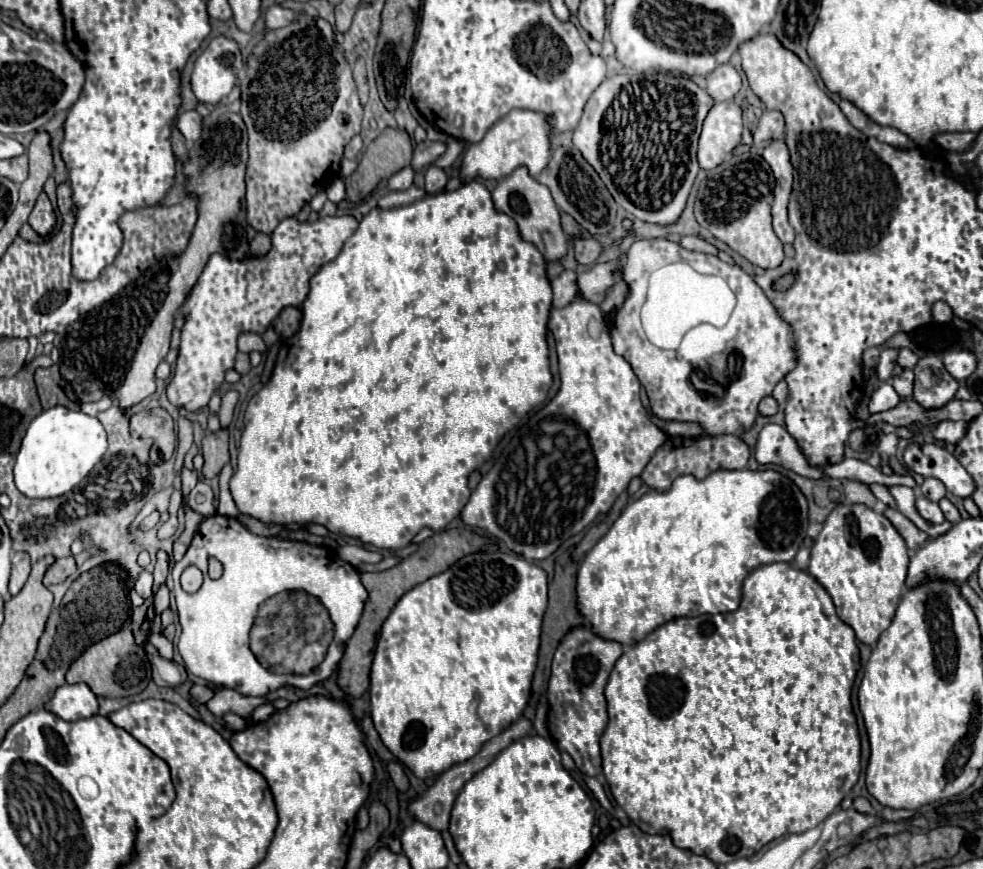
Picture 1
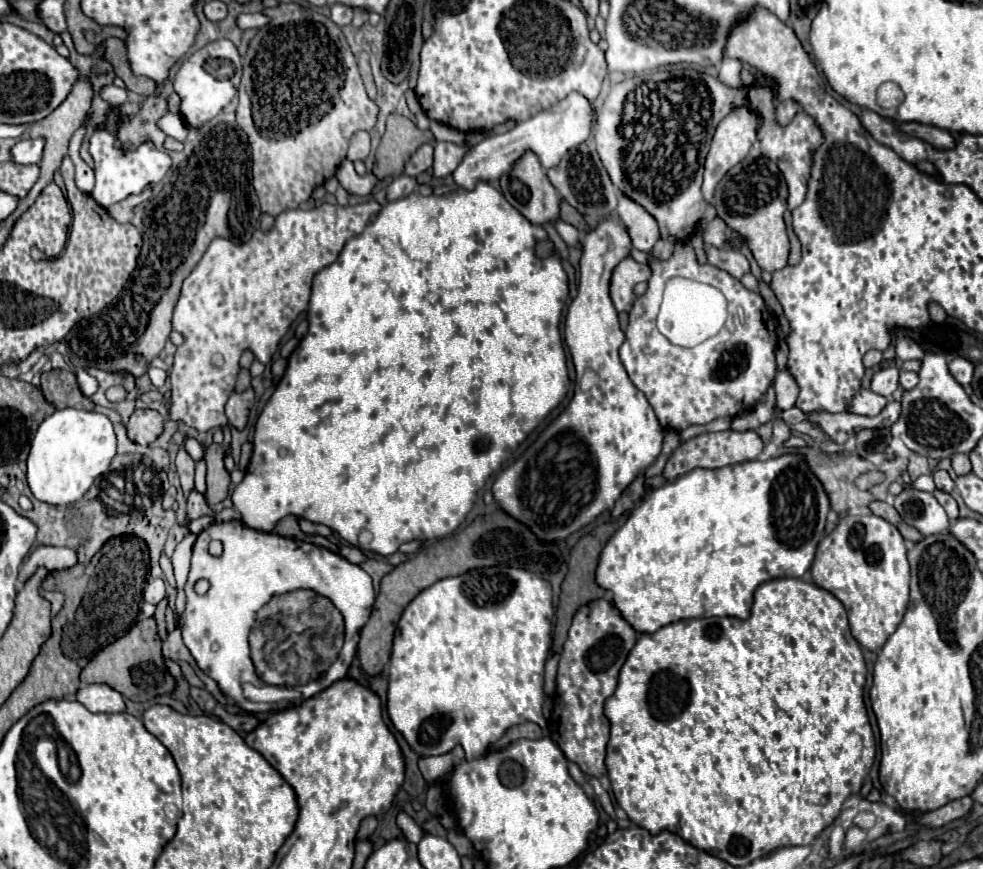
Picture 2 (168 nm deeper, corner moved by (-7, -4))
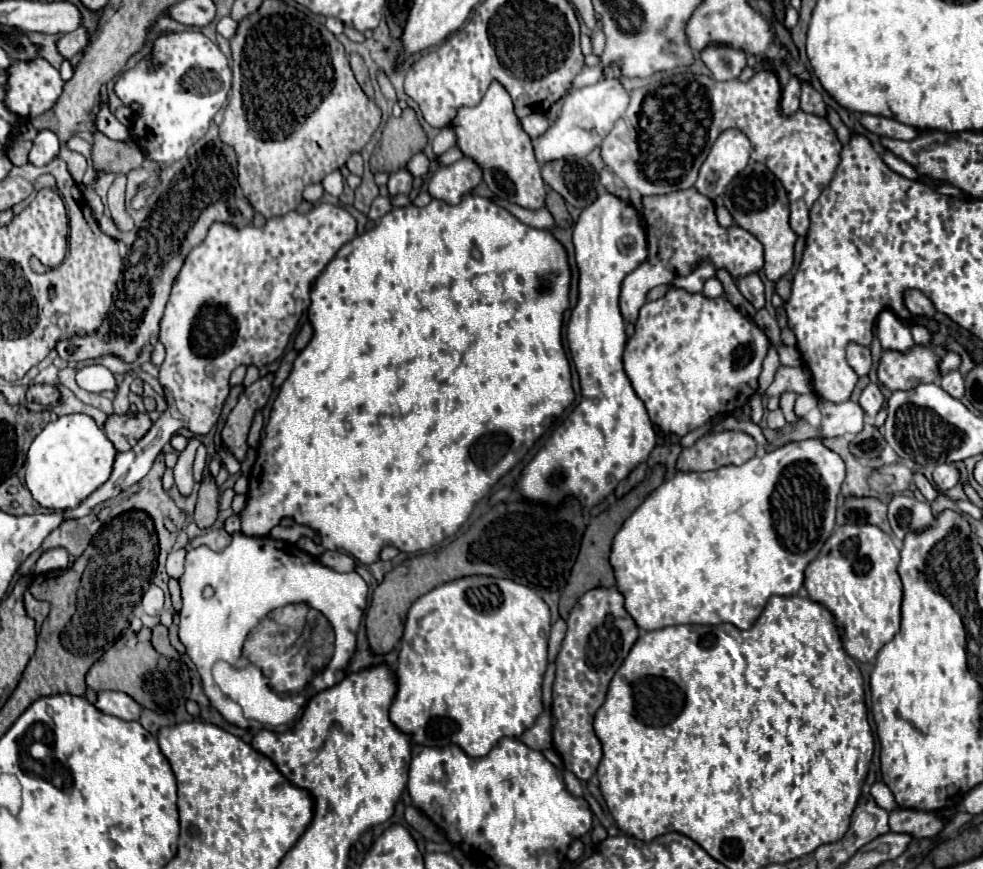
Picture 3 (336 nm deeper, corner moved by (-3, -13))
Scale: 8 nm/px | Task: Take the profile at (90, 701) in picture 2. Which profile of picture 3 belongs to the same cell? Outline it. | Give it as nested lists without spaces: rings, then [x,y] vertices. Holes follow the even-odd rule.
[[[108,690],[98,692],[96,708],[122,720],[138,720],[142,714],[142,706],[124,692],[108,692]]]

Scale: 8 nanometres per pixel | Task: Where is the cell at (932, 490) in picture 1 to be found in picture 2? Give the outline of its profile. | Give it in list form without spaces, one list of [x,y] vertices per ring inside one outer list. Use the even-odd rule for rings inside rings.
[[[936,471],[934,483],[936,483],[936,489],[940,489],[944,493],[952,493],[952,489],[954,489],[954,481],[950,479],[950,475],[946,471]]]

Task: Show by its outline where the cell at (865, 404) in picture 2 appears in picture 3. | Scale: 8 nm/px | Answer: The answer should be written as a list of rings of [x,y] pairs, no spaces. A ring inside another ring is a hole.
[[[818,394],[816,398],[818,398],[818,408],[822,410],[822,424],[820,424],[818,438],[788,442],[776,450],[766,452],[762,458],[758,456],[750,458],[742,466],[728,464],[710,472],[680,472],[678,470],[670,480],[660,484],[622,524],[620,532],[614,536],[614,544],[612,544],[614,552],[610,554],[610,562],[616,572],[616,586],[626,598],[626,610],[636,620],[640,630],[658,630],[672,624],[724,624],[724,622],[734,624],[740,630],[748,630],[754,624],[754,620],[762,614],[770,596],[794,596],[800,590],[806,566],[818,556],[820,548],[824,546],[824,542],[828,540],[828,536],[832,534],[836,526],[836,498],[844,482],[844,462],[832,462],[832,450],[824,446],[824,440],[842,436],[846,432],[860,432],[864,426],[864,410],[856,402],[848,400],[848,402],[834,404],[820,398]]]

